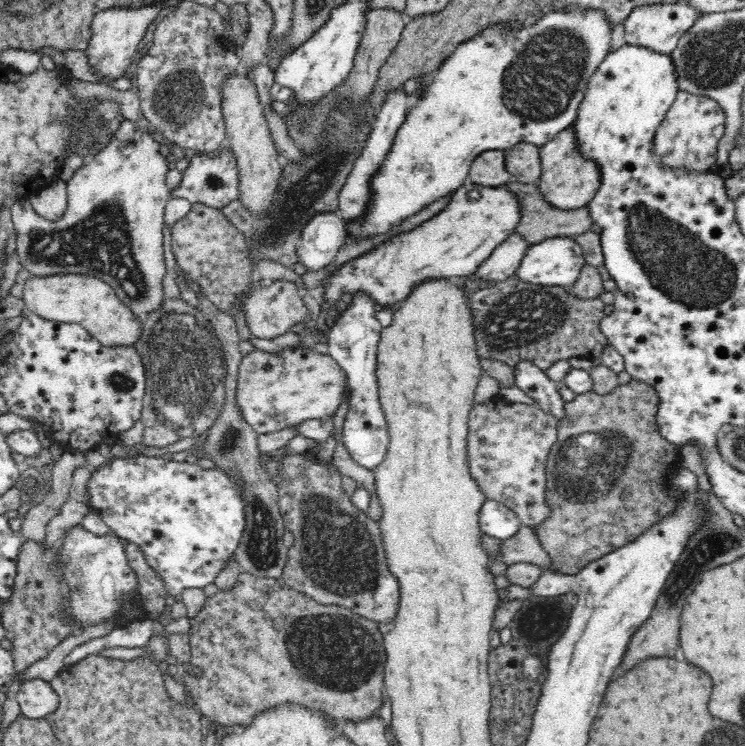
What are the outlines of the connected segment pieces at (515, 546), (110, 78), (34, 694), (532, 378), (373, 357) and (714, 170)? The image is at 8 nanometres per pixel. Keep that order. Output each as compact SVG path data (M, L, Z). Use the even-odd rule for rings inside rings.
M521 525L521 529L514 536L504 539L502 552L492 560L504 562L506 565L528 562L551 570L554 565L554 559L542 546L537 530L526 525Z
M167 3L142 8L108 8L102 10L92 17L90 24L90 40L85 48L88 66L96 78L100 78L102 84L110 84L118 78L129 77L132 72L131 67L138 59L136 47L144 38L148 26L156 19L158 14L164 10Z
M28 680L20 687L17 701L26 718L42 719L58 708L59 696L48 682Z
M519 360L513 370L514 386L561 420L565 401L558 395L559 384L550 380L545 371L538 368L532 360Z
M358 289L351 296L348 306L340 312L334 326L326 332L327 345L329 355L346 371L353 390L353 396L340 416L342 426L340 444L356 464L372 470L382 462L389 444L387 422L379 402L378 381L376 381L377 344L382 326L376 318L378 304L370 293Z
M679 89L674 102L658 123L651 140L651 156L662 169L684 174L718 174L718 144L726 132L727 116L718 101L708 95Z

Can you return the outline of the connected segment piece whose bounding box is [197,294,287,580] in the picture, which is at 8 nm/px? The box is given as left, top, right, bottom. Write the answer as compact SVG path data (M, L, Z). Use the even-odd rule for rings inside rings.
M197 294L198 307L204 316L212 323L216 335L224 351L224 361L227 375L225 377L224 408L220 416L214 419L210 430L206 432L204 440L200 442L200 452L204 458L208 458L214 464L214 470L225 472L235 480L244 503L244 528L233 552L239 562L242 572L254 576L280 579L284 568L287 548L283 545L282 536L286 532L282 516L278 507L277 483L272 480L268 467L266 467L265 455L258 451L258 434L246 419L238 405L238 380L240 362L244 356L238 349L240 338L236 320L230 314L218 310L210 301Z

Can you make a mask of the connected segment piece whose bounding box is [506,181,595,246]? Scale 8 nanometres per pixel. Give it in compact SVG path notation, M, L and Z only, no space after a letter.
M511 181L506 185L521 198L522 220L517 226L516 232L522 235L522 238L526 239L530 246L552 237L566 236L576 238L581 234L595 229L594 219L590 215L590 205L584 205L577 209L560 209L546 199L540 187L538 187L538 183L518 183Z

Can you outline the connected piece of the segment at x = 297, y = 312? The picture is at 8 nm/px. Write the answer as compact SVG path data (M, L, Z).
M279 280L273 283L265 283L261 288L252 292L249 298L246 298L244 307L244 320L254 338L274 339L288 332L291 326L302 322L306 324L310 320L310 311L304 305L303 292L301 292L296 283L290 280Z

